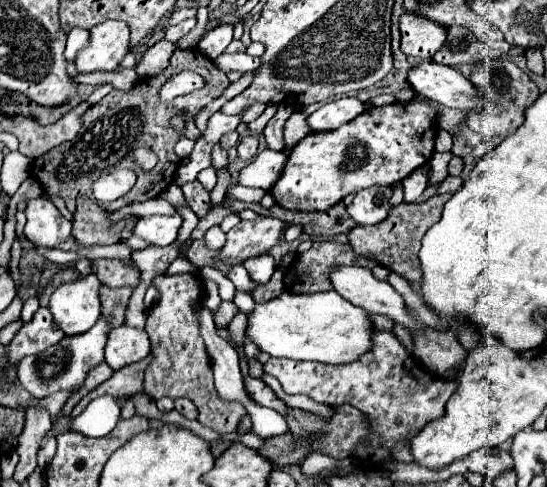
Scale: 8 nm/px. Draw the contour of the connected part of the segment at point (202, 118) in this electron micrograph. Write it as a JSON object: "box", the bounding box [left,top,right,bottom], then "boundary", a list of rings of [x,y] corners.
{"box":[195,92,237,134],"boundary":[[[225,92],[221,98],[217,98],[215,102],[211,102],[211,104],[207,104],[197,116],[195,116],[195,124],[197,124],[197,128],[201,130],[201,134],[205,134],[205,128],[207,128],[207,122],[209,122],[209,118],[227,102],[227,100],[231,100],[233,96],[237,96],[237,94],[233,94],[233,92]]]}

